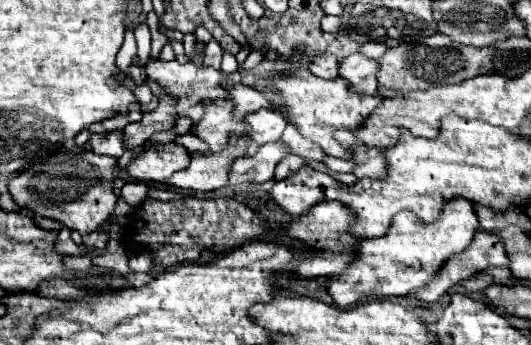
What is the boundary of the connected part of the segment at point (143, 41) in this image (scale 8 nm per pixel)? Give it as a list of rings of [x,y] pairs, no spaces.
[[[147,23],[139,24],[134,30],[137,44],[137,57],[139,66],[144,67],[148,63],[151,51],[151,33]]]

